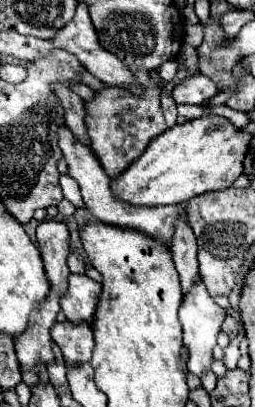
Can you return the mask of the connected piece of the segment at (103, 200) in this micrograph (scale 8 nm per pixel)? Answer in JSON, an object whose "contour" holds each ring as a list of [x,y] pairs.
{"contour":[[[62,125],[62,129],[58,129],[58,145],[62,149],[62,155],[68,163],[68,175],[78,183],[80,187],[80,195],[84,199],[86,209],[104,223],[110,225],[118,225],[118,227],[128,227],[128,229],[136,229],[136,231],[144,231],[150,237],[156,237],[158,241],[170,245],[172,241],[172,233],[174,233],[174,221],[178,219],[178,215],[186,217],[186,209],[184,205],[164,205],[164,207],[138,207],[138,205],[128,205],[126,201],[118,199],[112,189],[110,189],[110,179],[108,175],[102,171],[98,159],[94,157],[92,149],[88,145],[84,145],[82,141],[78,141],[70,129],[66,125]]]}

